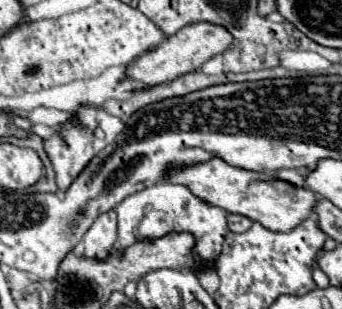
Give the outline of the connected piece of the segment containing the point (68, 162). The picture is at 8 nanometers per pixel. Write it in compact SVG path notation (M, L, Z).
M96 108L80 110L80 126L58 130L50 140L44 140L44 148L48 152L48 158L52 160L60 192L68 190L68 186L78 178L80 170L84 170L84 166L88 166L94 156L92 130L96 128L96 114Z

